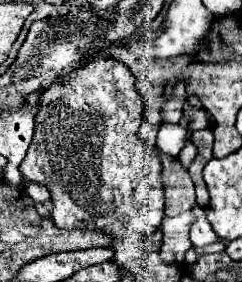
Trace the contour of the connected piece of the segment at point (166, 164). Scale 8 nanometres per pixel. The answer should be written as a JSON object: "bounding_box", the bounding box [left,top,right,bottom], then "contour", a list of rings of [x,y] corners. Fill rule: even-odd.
{"bounding_box":[158,152,195,215],"contour":[[[158,152],[163,165],[165,181],[165,215],[179,215],[193,207],[195,185],[177,158]]]}

